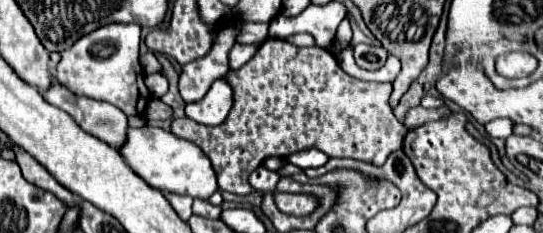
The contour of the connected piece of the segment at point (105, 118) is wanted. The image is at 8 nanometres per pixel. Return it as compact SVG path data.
M52 76L52 84L48 90L42 92L46 102L64 110L74 122L92 136L100 138L102 142L110 144L112 148L122 148L126 142L128 118L126 114L108 102L98 102L86 96L74 96L68 88L62 88L58 80Z

